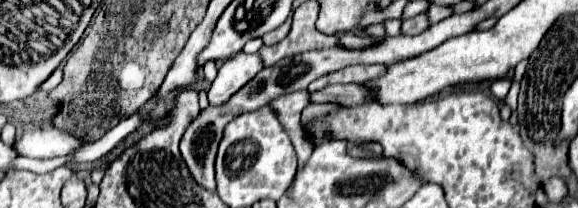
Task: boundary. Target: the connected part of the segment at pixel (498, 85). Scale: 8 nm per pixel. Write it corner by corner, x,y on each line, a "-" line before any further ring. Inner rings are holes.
510,78
494,80
492,86
490,86
490,94
492,94
496,100
504,100
504,96
508,94
508,90
510,90

